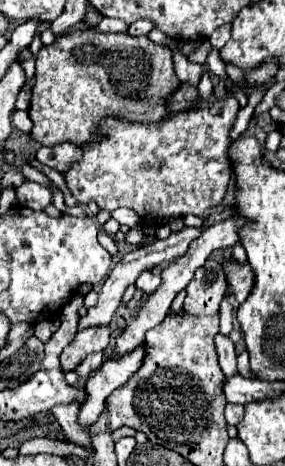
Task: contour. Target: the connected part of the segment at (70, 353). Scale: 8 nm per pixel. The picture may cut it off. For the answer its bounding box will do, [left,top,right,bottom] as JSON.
[60,326,110,372]

